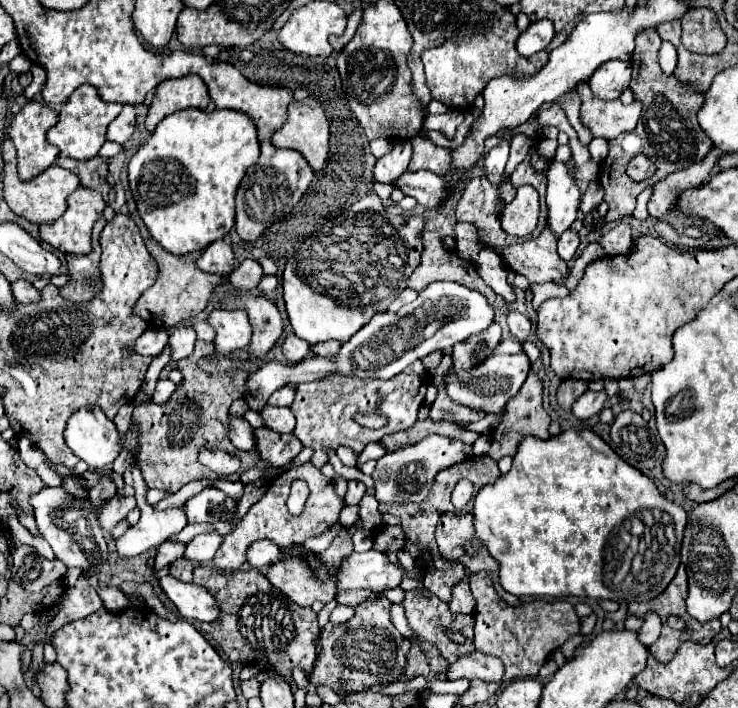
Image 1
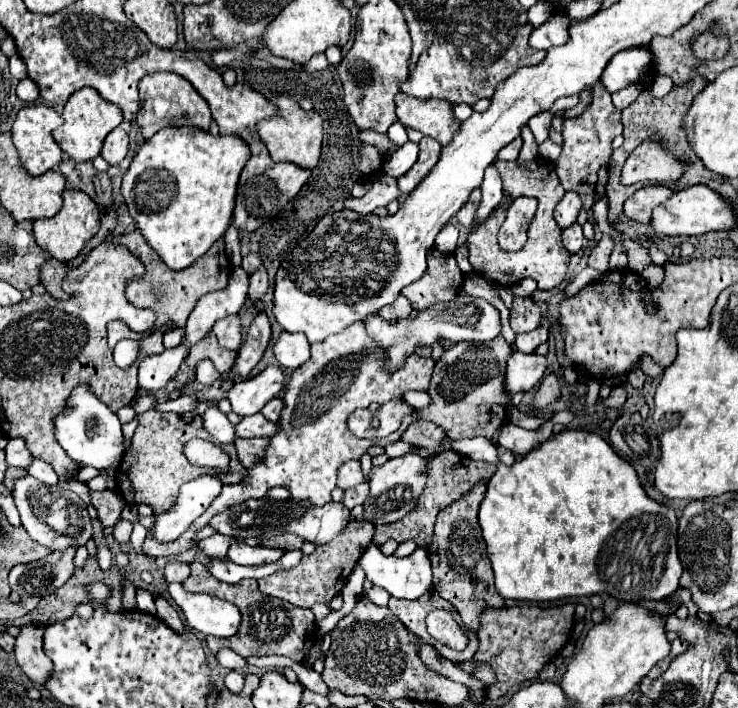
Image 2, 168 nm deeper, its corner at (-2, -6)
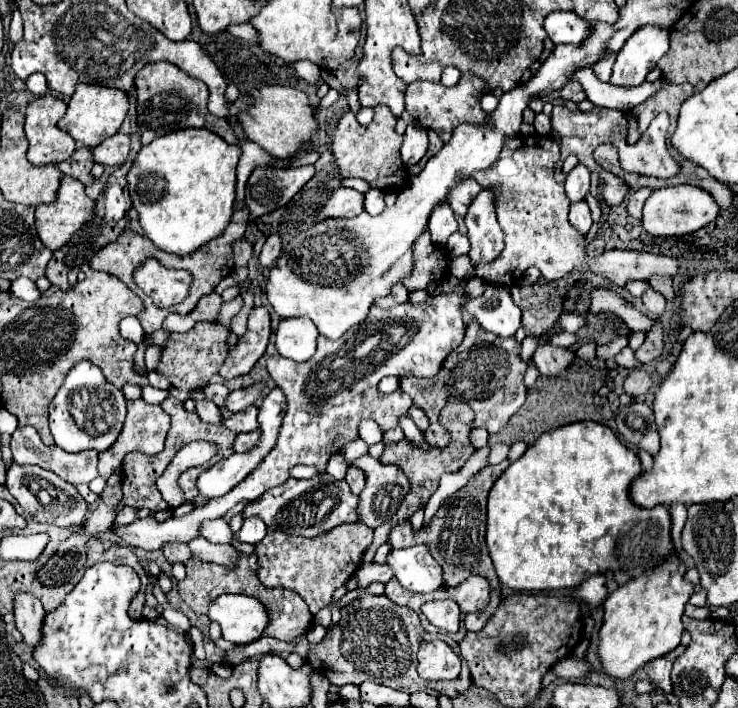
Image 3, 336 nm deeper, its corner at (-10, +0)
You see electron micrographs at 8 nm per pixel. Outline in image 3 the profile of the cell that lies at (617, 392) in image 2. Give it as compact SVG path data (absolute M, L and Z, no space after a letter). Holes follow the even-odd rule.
M636 369L632 371L628 377L626 377L626 383L624 383L624 389L626 393L630 393L632 397L638 397L638 395L644 395L652 389L652 377L648 371L644 369Z

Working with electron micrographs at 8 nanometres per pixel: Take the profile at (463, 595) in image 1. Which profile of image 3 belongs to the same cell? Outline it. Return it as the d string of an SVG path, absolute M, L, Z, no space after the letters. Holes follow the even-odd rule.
M502 461L498 465L486 465L482 471L478 471L466 487L462 487L458 493L454 493L452 497L448 497L444 501L444 505L436 511L436 515L432 517L432 523L414 531L410 521L404 519L400 523L396 523L390 529L388 535L388 543L392 545L392 549L402 549L402 547L412 547L412 545L426 545L430 547L430 553L434 555L434 559L444 567L444 577L446 577L446 585L448 587L456 587L462 581L466 581L470 575L482 575L488 579L490 583L490 603L476 613L476 617L470 617L470 613L464 617L466 629L468 631L480 631L486 621L490 619L490 615L496 611L502 595L500 595L500 581L496 577L496 571L492 567L488 549L486 549L486 499L488 499L488 491L492 489L494 481L508 469L510 461Z

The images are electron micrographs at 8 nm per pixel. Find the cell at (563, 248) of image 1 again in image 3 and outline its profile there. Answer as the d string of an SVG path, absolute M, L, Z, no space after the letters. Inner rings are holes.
M578 201L570 205L570 223L580 231L580 233L588 233L588 229L592 227L592 217L590 217L590 209L586 201Z

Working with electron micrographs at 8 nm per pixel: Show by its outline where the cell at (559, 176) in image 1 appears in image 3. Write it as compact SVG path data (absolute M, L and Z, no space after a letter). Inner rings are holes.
M578 163L578 165L566 175L564 187L566 187L566 195L568 195L568 199L570 199L572 203L574 203L574 201L582 201L584 195L588 193L588 189L590 189L590 169L588 169L588 167L582 167L582 163Z

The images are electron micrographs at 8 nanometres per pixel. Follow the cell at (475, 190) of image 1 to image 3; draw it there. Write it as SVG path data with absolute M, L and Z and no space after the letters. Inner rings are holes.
M466 179L466 181L458 183L458 187L454 191L450 191L448 203L450 203L450 207L452 207L452 211L456 215L464 217L466 211L468 211L468 207L470 207L470 203L472 203L472 199L478 193L480 193L480 185L474 179Z

